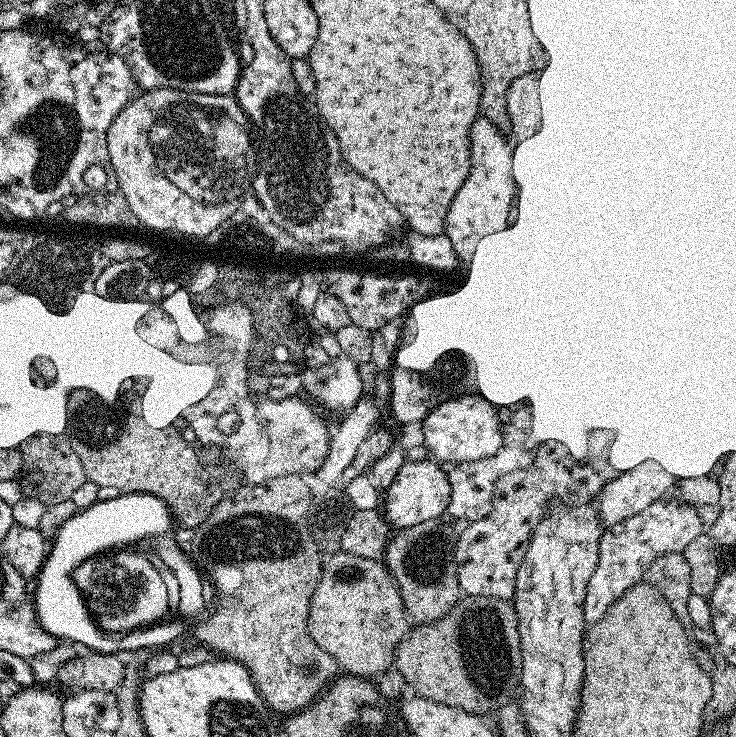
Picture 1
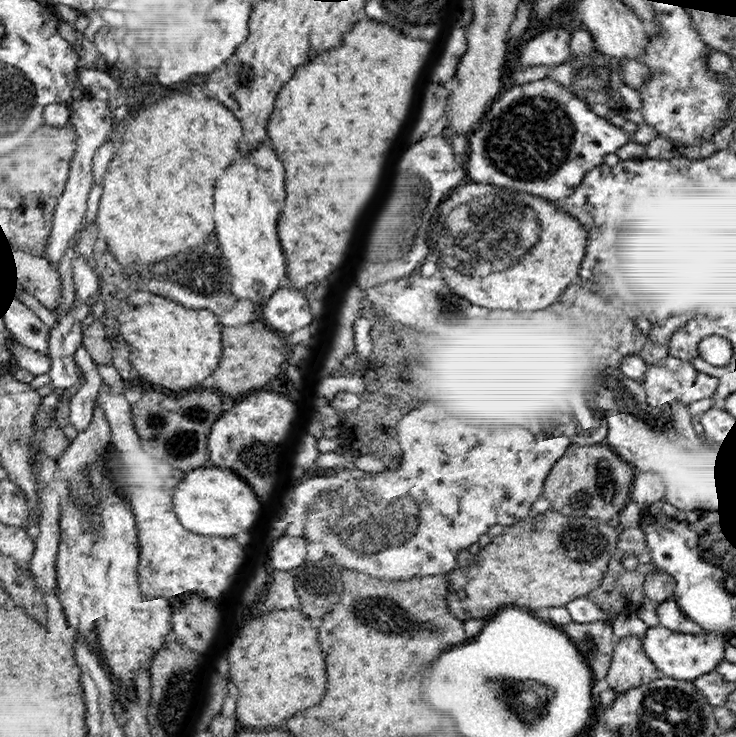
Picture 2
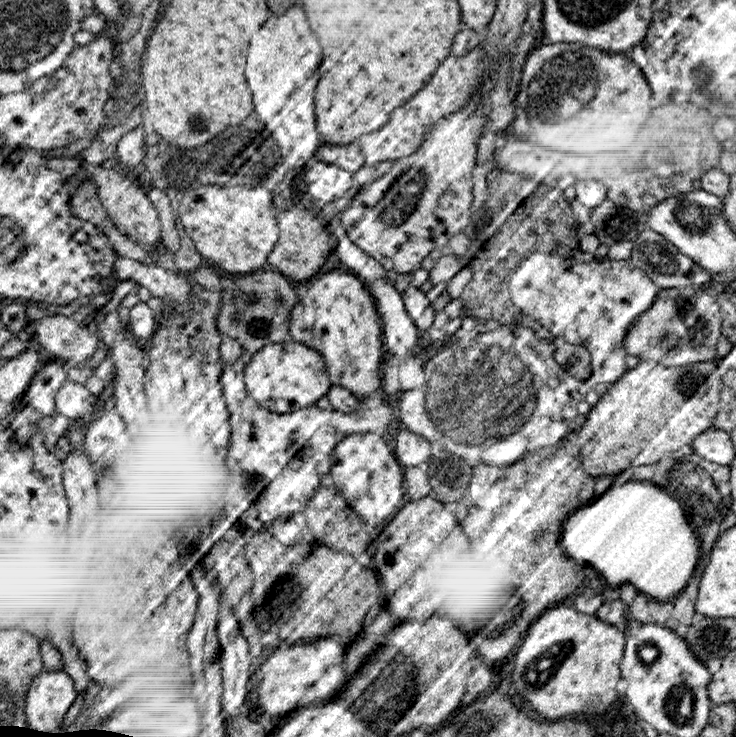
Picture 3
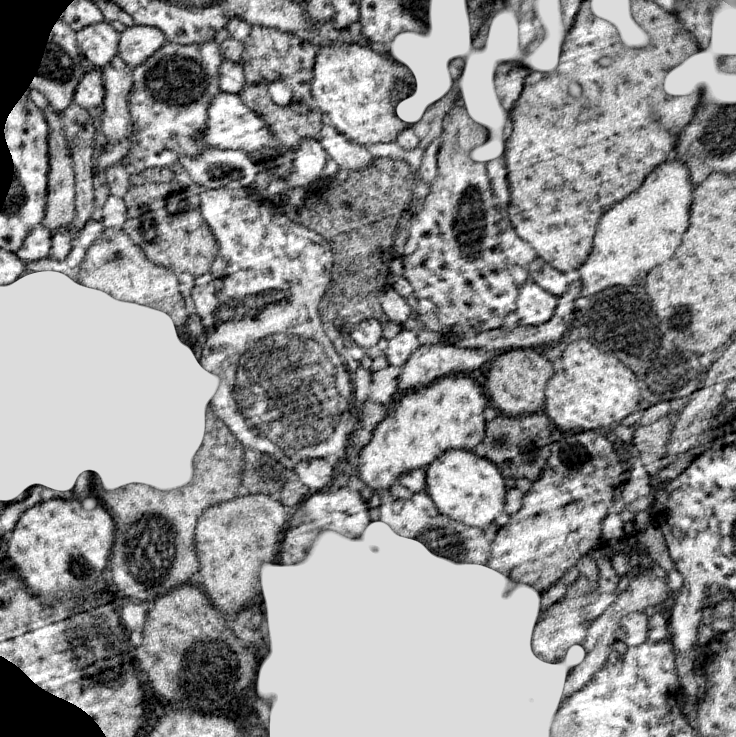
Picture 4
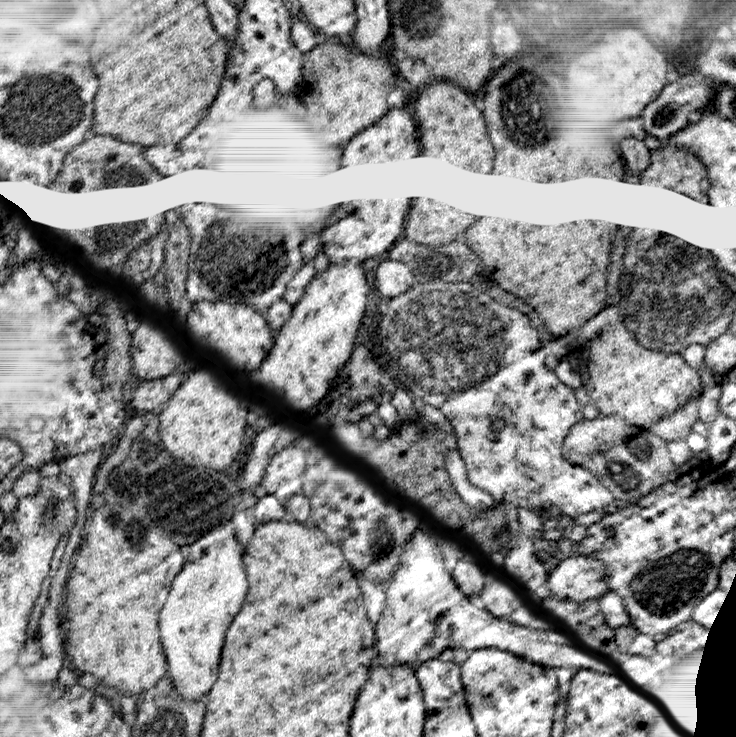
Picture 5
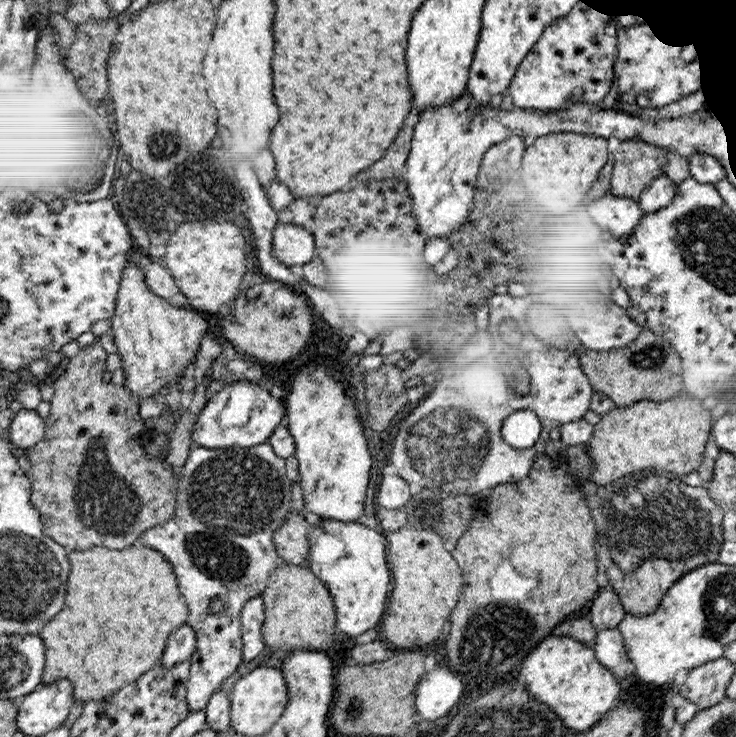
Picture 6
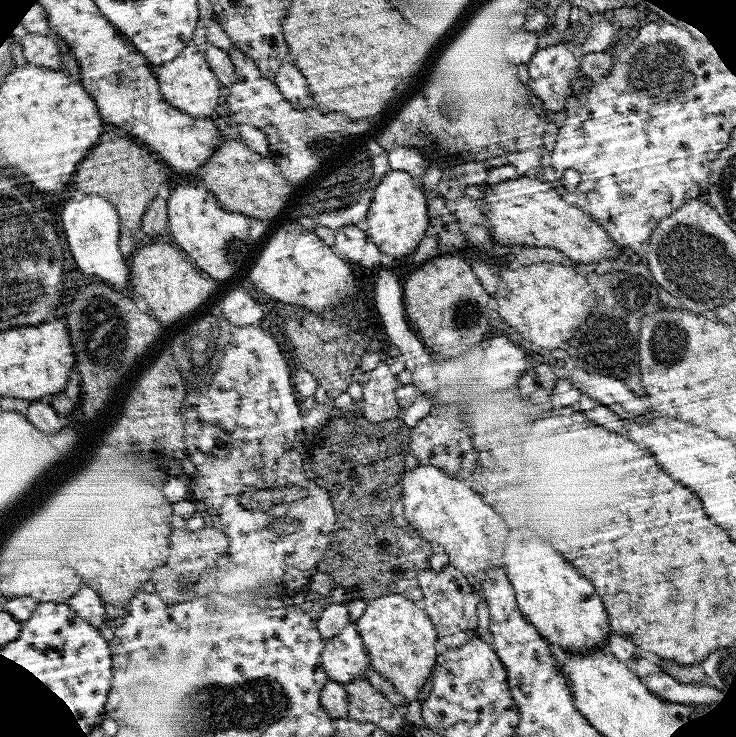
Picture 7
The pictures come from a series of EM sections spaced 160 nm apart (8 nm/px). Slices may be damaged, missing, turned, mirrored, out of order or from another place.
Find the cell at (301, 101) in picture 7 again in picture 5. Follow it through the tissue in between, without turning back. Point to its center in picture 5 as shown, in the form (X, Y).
(225, 16)

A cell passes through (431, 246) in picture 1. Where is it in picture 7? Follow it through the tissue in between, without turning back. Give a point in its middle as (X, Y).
(504, 362)

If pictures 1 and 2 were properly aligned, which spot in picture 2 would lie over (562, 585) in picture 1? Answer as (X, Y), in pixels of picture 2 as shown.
(113, 629)

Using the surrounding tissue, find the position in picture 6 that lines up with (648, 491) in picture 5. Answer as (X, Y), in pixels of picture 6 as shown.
(673, 345)

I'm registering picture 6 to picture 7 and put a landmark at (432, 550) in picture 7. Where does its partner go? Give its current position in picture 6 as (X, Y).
(473, 197)

